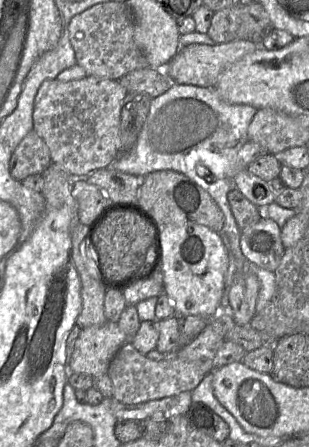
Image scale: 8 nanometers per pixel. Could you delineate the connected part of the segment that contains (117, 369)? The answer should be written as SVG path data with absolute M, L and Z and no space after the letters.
M126 342L112 359L107 374L113 384L113 398L123 404L140 404L194 390L205 377L196 364L178 358L155 361Z

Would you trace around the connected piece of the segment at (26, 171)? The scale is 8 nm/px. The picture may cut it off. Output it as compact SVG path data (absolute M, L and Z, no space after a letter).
M32 130L14 150L10 159L10 174L17 181L22 181L30 175L42 175L51 164L47 145Z

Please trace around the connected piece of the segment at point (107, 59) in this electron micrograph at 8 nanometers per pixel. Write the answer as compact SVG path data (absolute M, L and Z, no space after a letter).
M103 2L75 15L68 26L69 38L77 64L83 67L88 76L119 80L124 75L138 69L149 67L148 62L134 41L135 19L125 2Z

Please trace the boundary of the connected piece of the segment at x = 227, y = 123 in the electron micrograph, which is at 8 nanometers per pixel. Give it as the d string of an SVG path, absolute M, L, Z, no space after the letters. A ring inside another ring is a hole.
M174 84L165 93L151 100L147 119L132 149L119 155L107 168L103 168L115 169L138 177L144 177L154 171L173 170L193 180L215 200L224 214L224 226L219 234L229 259L223 295L217 308L218 317L233 317L229 292L237 273L254 273L259 279L260 291L256 313L261 312L276 293L274 272L253 264L242 253L241 231L227 198L229 191L234 187L235 176L243 170L238 159L238 152L249 141L248 127L257 110L250 105L225 102L214 87ZM199 163L209 169L208 176L201 176L197 173Z

